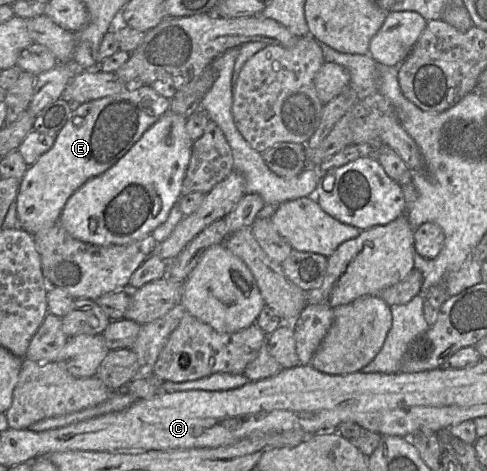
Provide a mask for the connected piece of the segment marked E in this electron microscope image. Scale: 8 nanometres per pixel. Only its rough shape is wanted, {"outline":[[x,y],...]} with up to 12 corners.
{"outline":[[135,85],[74,108],[16,197],[22,229],[69,198],[170,110]]}

